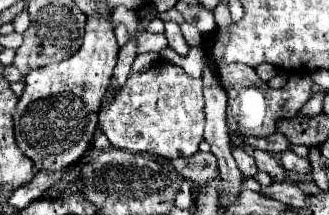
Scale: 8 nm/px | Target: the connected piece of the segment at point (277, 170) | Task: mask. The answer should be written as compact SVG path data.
M244 144L244 148L246 148L246 152L248 152L250 156L254 156L258 170L270 174L270 178L272 178L274 182L282 182L282 180L284 180L284 168L282 168L282 164L276 160L274 154L262 152L262 150L252 148L252 146L246 146L246 144Z

